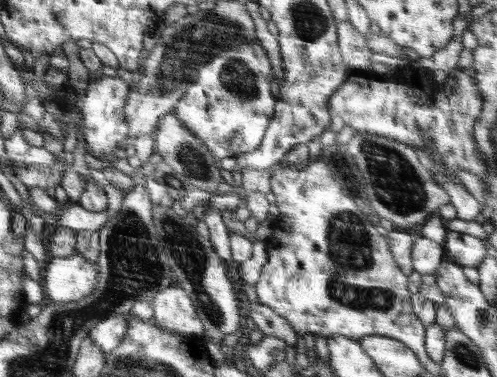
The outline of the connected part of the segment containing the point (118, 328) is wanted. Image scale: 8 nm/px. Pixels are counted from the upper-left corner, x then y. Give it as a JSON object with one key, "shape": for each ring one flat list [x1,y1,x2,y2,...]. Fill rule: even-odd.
{"shape":[[130,313,111,315,97,323,88,335,103,352,109,354,123,342,125,331,129,327,129,319,131,319]]}

